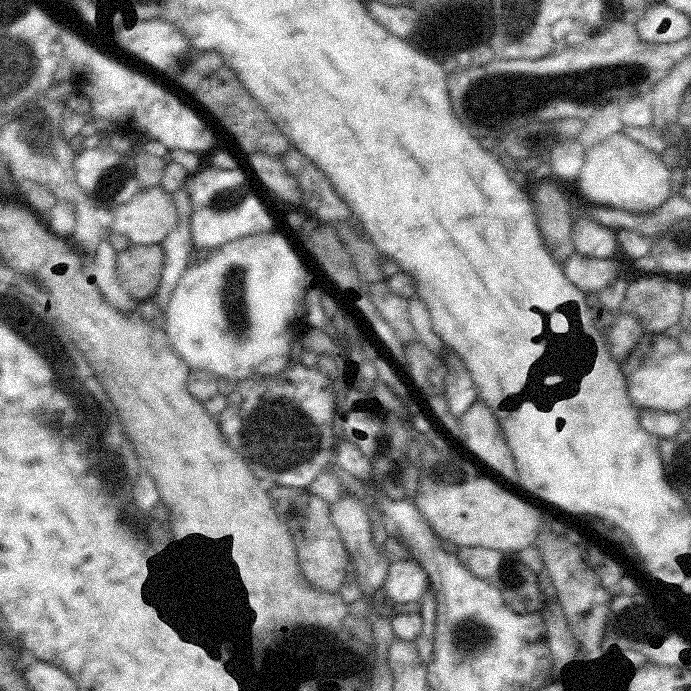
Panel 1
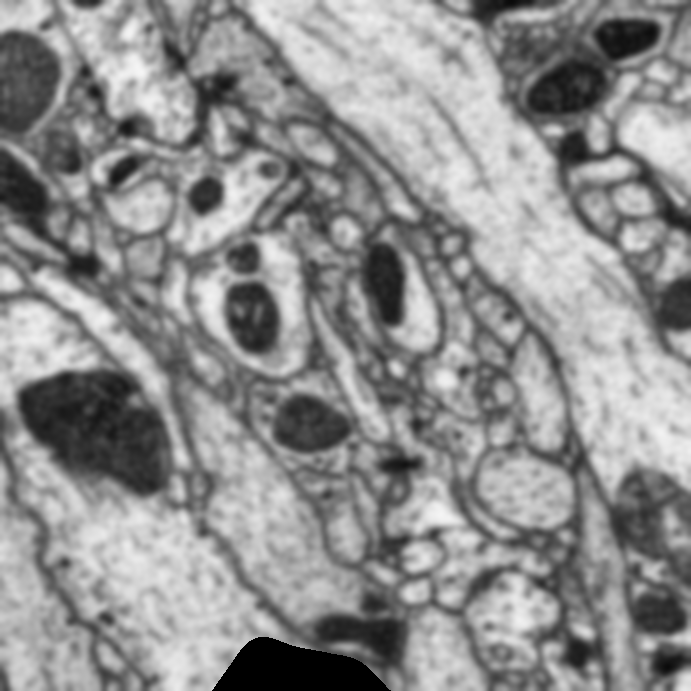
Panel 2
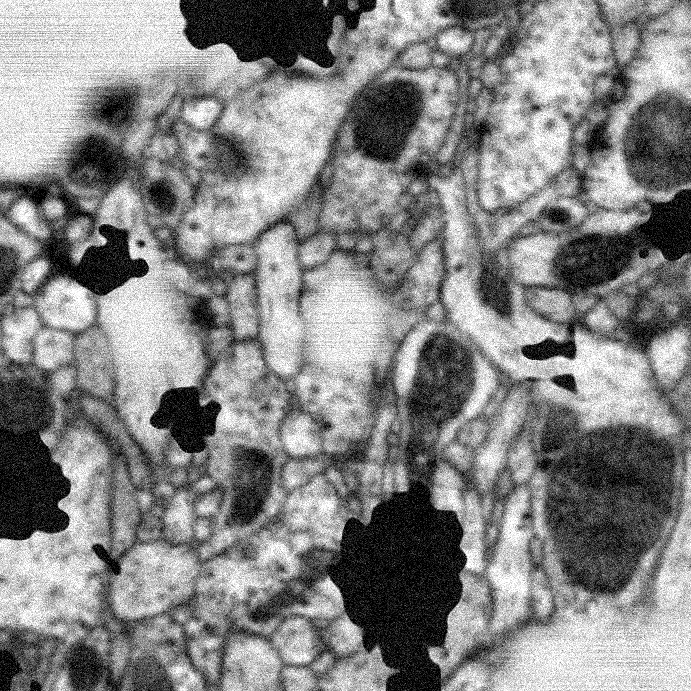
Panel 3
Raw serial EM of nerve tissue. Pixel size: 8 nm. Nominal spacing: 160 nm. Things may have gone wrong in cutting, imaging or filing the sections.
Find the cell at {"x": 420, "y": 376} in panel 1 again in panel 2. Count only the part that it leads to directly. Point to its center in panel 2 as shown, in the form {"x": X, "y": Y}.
{"x": 492, "y": 353}

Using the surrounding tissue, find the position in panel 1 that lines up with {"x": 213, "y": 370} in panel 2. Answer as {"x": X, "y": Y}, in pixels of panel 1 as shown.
{"x": 194, "y": 390}

